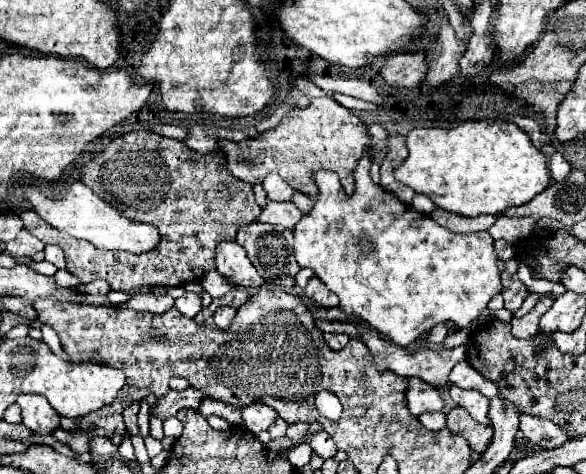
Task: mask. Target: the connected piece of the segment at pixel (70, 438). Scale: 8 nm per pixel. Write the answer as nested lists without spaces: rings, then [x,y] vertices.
[[[58,428],[54,434],[52,434],[56,440],[60,440],[62,444],[66,444],[68,448],[72,448],[74,452],[86,452],[88,450],[88,440],[90,436],[82,434],[82,432],[68,432],[68,430],[62,430]]]

